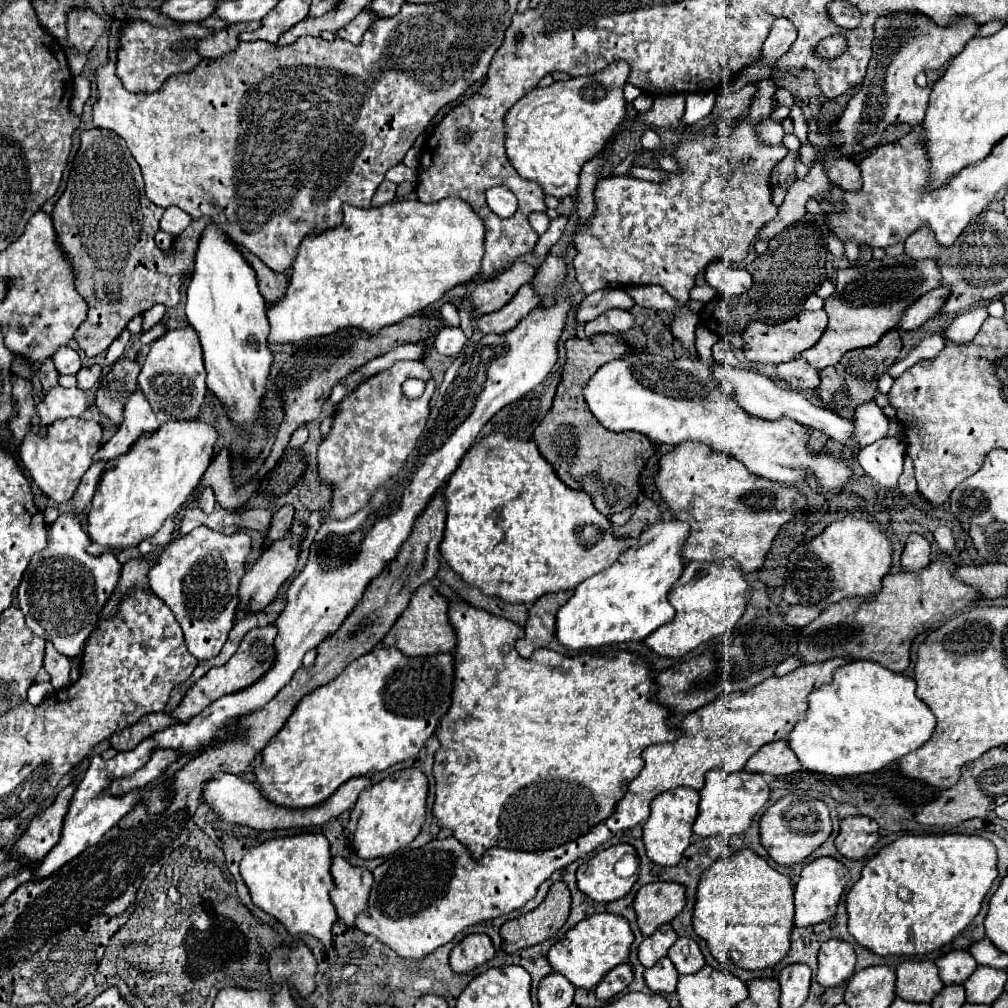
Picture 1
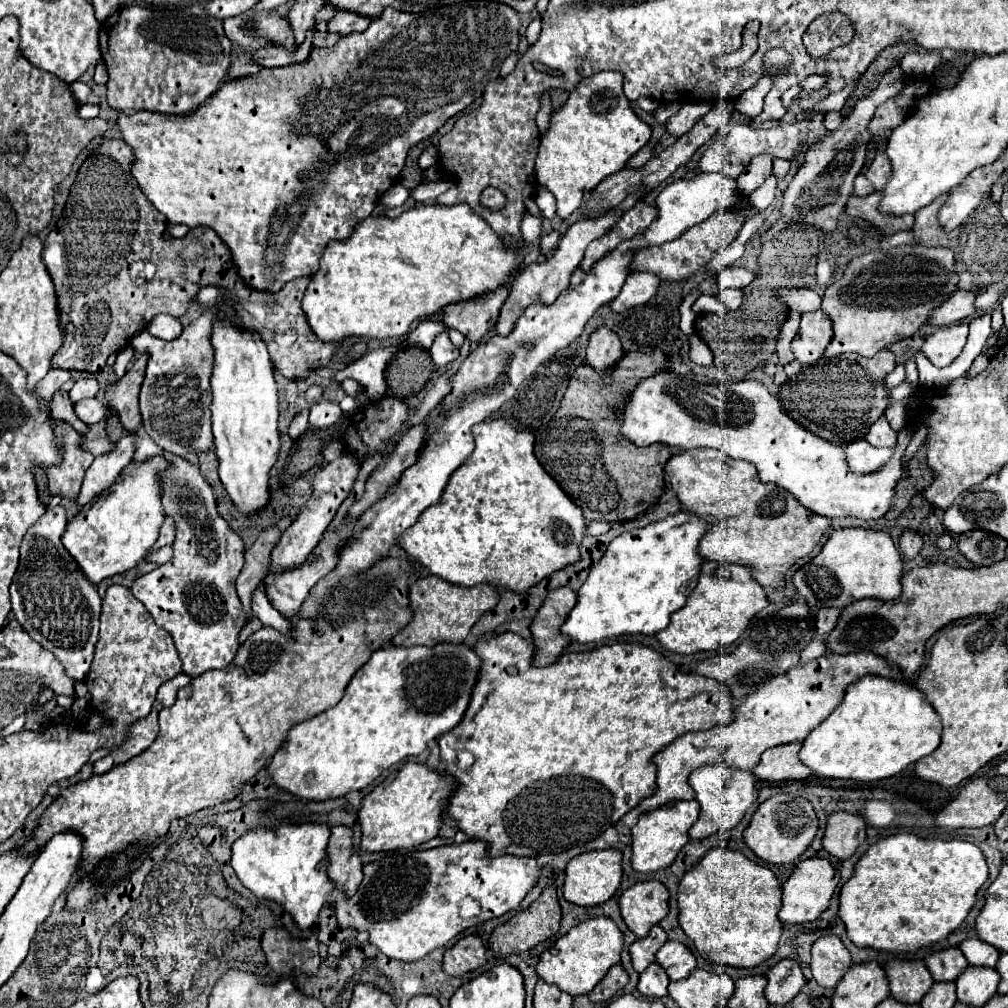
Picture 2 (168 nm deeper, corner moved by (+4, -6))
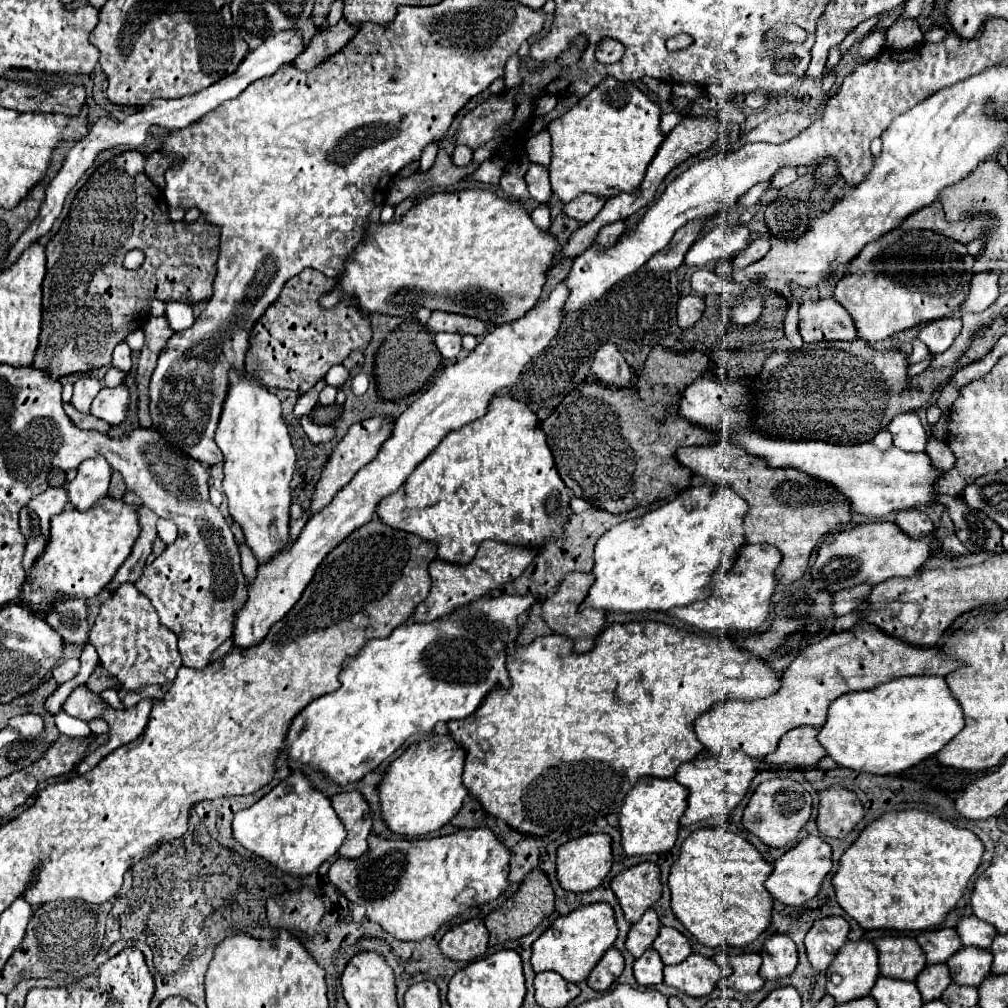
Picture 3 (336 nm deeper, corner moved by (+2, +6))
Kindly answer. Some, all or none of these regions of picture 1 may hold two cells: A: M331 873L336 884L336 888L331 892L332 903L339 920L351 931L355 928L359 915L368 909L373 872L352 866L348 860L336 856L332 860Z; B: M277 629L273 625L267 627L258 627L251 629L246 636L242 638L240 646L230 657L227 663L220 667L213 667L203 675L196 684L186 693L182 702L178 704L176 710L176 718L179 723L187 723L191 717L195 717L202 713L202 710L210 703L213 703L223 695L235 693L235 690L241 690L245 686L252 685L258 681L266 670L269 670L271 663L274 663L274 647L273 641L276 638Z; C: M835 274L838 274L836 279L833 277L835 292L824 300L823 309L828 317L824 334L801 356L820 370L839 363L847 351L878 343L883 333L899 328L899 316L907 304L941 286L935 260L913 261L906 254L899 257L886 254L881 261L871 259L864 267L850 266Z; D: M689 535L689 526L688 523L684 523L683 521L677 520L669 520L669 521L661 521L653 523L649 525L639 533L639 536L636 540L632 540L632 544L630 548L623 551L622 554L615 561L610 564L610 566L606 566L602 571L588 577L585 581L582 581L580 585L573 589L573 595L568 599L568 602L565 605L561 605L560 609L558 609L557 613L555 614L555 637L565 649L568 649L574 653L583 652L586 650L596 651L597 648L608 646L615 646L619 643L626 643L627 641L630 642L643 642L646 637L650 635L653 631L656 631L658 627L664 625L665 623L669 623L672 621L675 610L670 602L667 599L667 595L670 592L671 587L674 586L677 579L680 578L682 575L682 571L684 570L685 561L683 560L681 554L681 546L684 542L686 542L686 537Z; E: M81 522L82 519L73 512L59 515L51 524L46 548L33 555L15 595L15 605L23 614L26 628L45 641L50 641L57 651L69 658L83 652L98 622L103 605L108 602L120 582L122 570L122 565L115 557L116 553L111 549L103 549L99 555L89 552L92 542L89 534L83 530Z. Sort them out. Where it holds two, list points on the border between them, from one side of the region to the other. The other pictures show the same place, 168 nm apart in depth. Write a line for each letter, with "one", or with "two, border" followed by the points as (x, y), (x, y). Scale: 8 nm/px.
A: one
B: one
C: one
D: one
E: one

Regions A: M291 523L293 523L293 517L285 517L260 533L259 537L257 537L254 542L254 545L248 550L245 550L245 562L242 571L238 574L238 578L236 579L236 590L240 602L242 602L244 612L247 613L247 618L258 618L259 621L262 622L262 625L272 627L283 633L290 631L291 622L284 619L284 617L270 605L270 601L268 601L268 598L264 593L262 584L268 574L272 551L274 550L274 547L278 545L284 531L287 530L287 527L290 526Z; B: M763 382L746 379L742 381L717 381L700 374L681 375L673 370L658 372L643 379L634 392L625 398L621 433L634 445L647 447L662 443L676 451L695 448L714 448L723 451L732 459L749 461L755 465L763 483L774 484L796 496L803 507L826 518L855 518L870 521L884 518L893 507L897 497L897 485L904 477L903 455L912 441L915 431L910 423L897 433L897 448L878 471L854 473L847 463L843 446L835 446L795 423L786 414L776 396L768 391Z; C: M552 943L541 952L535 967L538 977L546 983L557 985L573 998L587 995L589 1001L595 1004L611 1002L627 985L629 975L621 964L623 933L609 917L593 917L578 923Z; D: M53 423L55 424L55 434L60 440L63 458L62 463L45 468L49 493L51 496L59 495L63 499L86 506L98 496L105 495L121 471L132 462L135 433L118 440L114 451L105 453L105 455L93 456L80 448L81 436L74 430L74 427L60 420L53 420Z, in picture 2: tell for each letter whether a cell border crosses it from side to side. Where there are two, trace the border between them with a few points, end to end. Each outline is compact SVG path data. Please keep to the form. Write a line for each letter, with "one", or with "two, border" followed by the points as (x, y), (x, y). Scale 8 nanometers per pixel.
A: two, border (261, 587), (257, 587), (250, 595), (250, 607), (254, 616)
B: one
C: two, border (620, 963), (618, 962), (613, 965), (587, 994)
D: two, border (95, 456), (85, 469), (75, 500)

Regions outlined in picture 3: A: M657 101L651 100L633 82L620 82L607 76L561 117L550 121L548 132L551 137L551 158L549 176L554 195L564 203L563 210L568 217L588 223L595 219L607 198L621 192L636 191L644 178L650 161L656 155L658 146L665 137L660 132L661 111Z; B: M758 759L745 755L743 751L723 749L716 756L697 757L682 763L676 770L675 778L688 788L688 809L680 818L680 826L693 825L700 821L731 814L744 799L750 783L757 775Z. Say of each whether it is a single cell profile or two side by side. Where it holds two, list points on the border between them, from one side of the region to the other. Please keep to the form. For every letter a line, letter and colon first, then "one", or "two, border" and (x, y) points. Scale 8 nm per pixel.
A: two, border (606, 198), (584, 192), (564, 204)
B: one

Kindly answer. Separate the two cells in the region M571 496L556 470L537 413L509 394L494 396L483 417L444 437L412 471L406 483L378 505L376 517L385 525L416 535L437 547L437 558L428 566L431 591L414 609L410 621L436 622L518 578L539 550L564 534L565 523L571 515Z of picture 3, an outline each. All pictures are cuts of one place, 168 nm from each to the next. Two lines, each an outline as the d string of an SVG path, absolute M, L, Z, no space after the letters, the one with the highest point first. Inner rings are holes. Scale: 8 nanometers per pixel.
M503 394L494 396L490 400L488 410L483 417L467 423L467 425L456 429L456 431L452 431L447 437L444 437L438 447L435 447L434 451L426 457L425 461L422 461L412 471L406 483L396 493L380 501L376 517L380 518L385 525L391 526L393 529L397 529L397 531L405 531L405 533L416 535L416 537L419 537L423 541L429 541L435 544L437 547L437 558L445 561L445 563L469 565L478 552L480 544L486 540L494 540L537 550L542 550L550 542L557 541L564 534L565 523L567 523L571 515L571 496L570 490L566 488L558 470L556 470L552 452L548 448L546 434L542 431L541 420L537 417L537 413L533 413L525 403L513 399L509 394Z
M486 540L480 544L480 548L469 565L453 565L445 563L441 559L434 558L428 566L432 581L431 591L422 601L410 618L413 623L432 623L436 619L448 616L462 607L468 607L472 602L487 596L492 590L503 587L518 578L536 558L537 549L524 546L514 546L494 540Z

